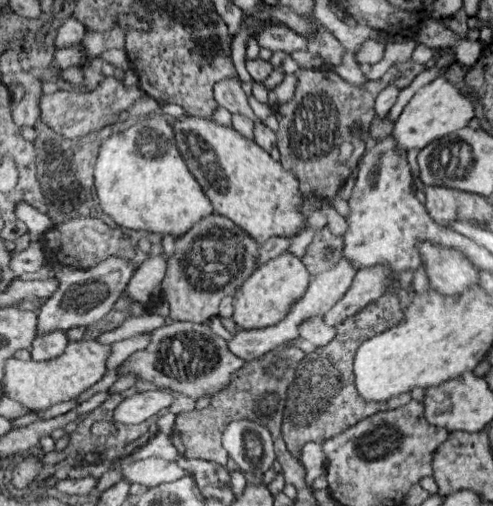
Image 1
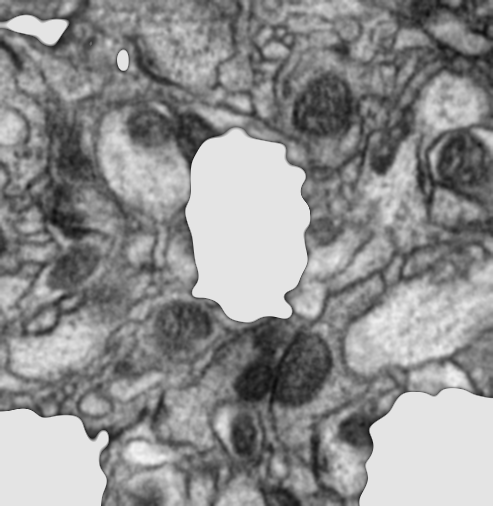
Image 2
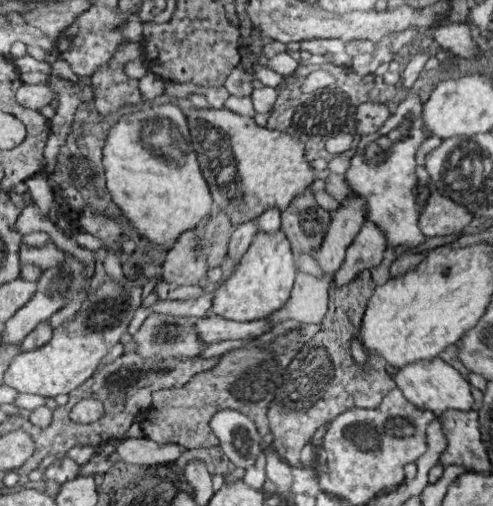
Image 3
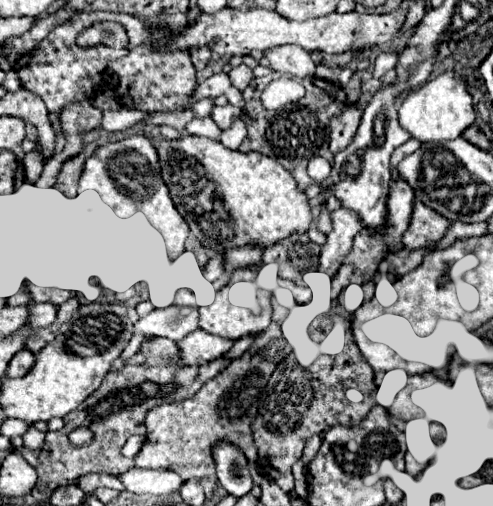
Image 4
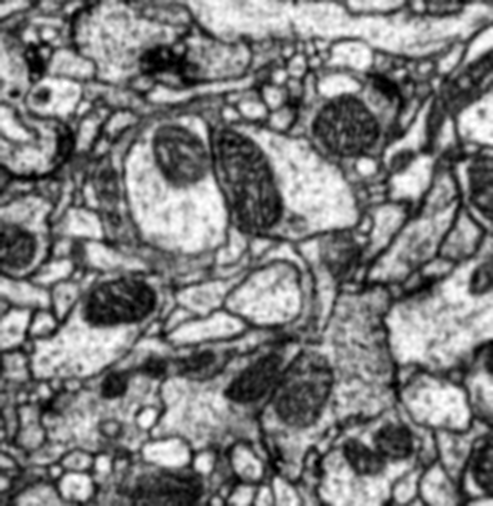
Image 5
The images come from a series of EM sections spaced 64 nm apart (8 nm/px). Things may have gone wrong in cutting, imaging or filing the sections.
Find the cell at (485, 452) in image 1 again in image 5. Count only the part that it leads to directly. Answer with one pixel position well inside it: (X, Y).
(455, 448)

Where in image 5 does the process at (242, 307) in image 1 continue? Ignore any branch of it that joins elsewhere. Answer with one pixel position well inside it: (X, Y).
(270, 298)

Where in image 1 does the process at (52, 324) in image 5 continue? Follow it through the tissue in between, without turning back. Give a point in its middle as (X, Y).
(46, 348)

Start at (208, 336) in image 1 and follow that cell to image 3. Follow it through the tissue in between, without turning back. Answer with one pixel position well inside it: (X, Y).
(160, 336)

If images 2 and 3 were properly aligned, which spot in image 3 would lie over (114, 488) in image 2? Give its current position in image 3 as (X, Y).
(105, 491)

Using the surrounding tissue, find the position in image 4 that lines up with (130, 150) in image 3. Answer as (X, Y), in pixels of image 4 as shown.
(96, 178)

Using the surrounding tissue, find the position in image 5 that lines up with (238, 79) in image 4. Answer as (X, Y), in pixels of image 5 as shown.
(295, 64)

